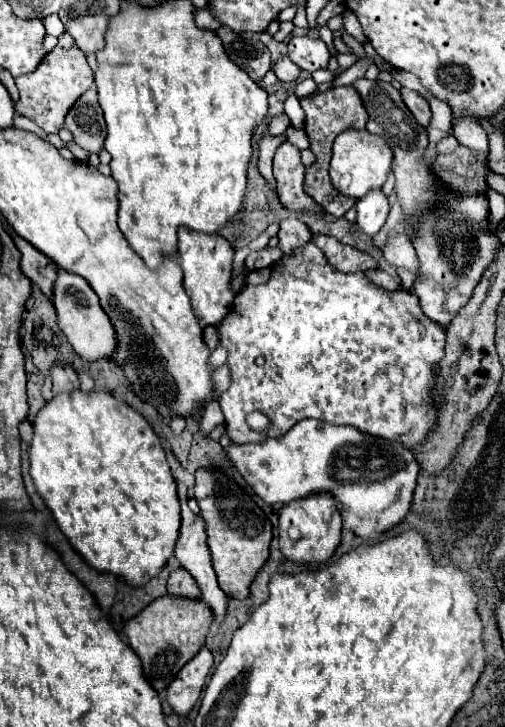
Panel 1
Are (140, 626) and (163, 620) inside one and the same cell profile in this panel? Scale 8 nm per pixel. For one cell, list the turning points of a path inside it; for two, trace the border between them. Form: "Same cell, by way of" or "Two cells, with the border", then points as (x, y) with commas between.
Same cell, by way of (151, 619)

